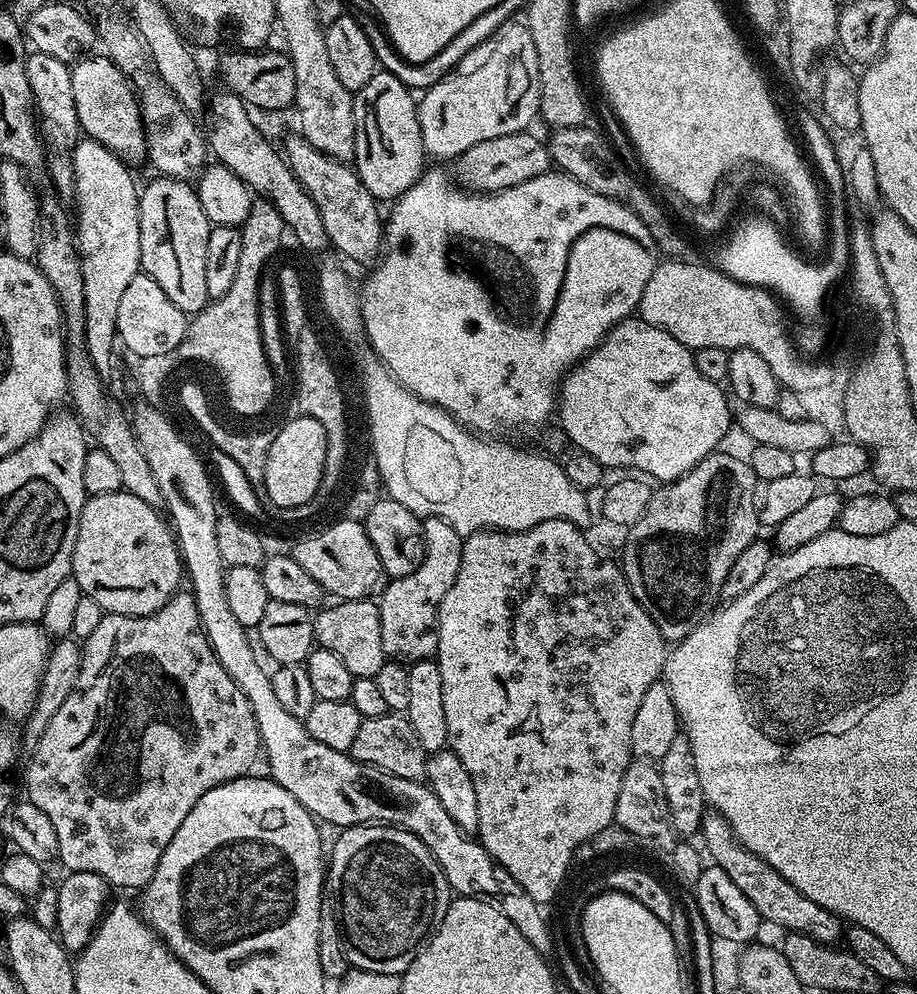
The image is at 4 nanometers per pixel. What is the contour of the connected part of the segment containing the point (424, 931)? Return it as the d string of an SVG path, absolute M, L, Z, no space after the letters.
M355 824L353 828L343 829L339 833L336 845L331 845L330 859L326 864L326 896L334 900L337 926L340 928L340 938L344 941L344 953L349 965L362 970L374 970L378 974L394 974L400 976L414 962L414 958L420 953L422 945L431 937L436 925L442 922L450 903L450 889L434 854L430 854L427 846L418 839L413 832L405 828L397 828L387 824Z

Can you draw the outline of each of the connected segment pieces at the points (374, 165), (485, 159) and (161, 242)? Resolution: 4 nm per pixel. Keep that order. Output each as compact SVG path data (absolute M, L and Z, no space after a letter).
M377 70L370 82L366 82L366 86L358 89L352 97L356 127L354 167L362 178L362 186L370 190L377 202L395 202L426 170L417 103L413 89L383 70Z
M525 130L506 134L502 138L486 138L486 142L478 142L478 146L470 146L455 161L454 180L461 189L477 194L501 192L510 186L518 186L522 182L530 182L530 178L538 178L543 172L553 167L552 156L548 153L547 143L543 139L531 136Z
M155 178L140 192L141 269L162 286L166 298L185 314L195 314L208 303L206 254L210 225L198 202L196 189L186 180Z

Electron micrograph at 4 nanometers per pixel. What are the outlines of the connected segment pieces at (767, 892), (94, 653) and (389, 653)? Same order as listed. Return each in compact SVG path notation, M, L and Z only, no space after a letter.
M712 810L705 815L700 824L699 835L704 836L702 848L707 859L715 867L726 870L730 882L734 882L734 886L738 886L738 890L742 890L742 894L750 898L750 903L754 906L754 910L758 910L761 921L768 923L769 920L770 923L784 928L785 933L801 932L823 944L835 945L839 941L836 940L839 936L841 939L841 921L837 913L828 911L825 905L814 902L810 896L794 890L794 886L790 886L790 882L786 882L786 878L782 878L782 874L774 870L774 866L762 862L762 858L746 850L746 846L742 846L742 842L726 822L726 818L719 812Z
M188 590L177 591L157 612L149 616L123 616L112 612L104 615L102 622L98 622L94 629L94 634L83 641L76 684L70 690L66 702L58 706L54 718L50 718L46 730L40 733L35 744L36 753L29 758L28 769L24 772L24 784L28 787L26 796L34 806L38 806L38 810L42 810L42 814L46 814L46 818L50 818L50 823L58 833L59 863L64 863L68 872L98 874L113 889L143 890L158 866L158 858L162 858L166 846L170 846L170 838L174 838L178 826L182 826L182 818L194 810L194 802L198 802L206 790L214 790L214 786L249 775L255 769L252 767L256 759L259 761L262 756L260 735L250 710L250 702L246 694L234 686L234 678L222 670L222 662L218 662L204 627L200 624L196 600Z
M437 516L423 517L422 523L424 557L418 570L389 579L378 597L382 622L382 650L385 657L396 662L430 660L435 657L438 646L436 633L438 610L442 598L446 598L446 590L454 586L454 578L458 578L460 569L464 541L458 530L454 530L450 522Z

